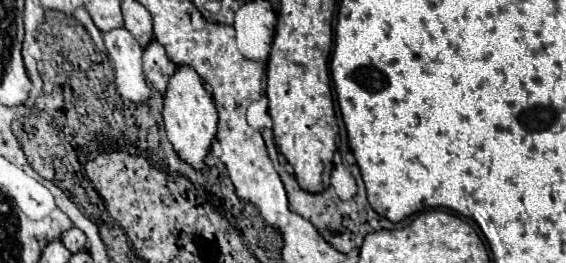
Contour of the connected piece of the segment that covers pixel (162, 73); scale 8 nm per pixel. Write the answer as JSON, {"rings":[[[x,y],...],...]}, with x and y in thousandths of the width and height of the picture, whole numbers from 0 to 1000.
{"rings":[[[270,152],[270,167],[263,167],[263,183],[256,183],[253,198],[253,266],[270,335],[292,357],[295,312],[309,281],[313,251],[295,221],[292,183],[277,152]]]}

